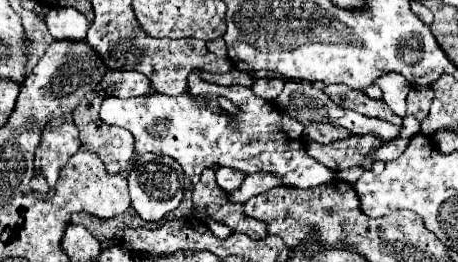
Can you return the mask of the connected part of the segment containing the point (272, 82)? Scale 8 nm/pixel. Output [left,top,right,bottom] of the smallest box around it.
[251,77,283,101]

